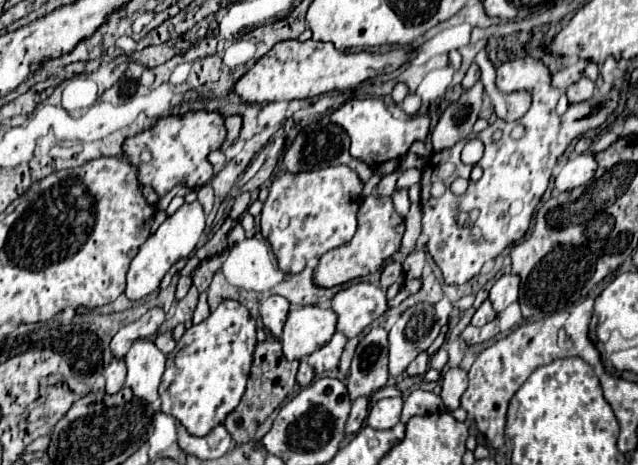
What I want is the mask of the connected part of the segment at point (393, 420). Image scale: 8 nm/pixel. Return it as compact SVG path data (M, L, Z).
M401 397L381 399L371 407L369 417L367 417L367 425L373 429L391 429L399 423L401 409L403 409Z

